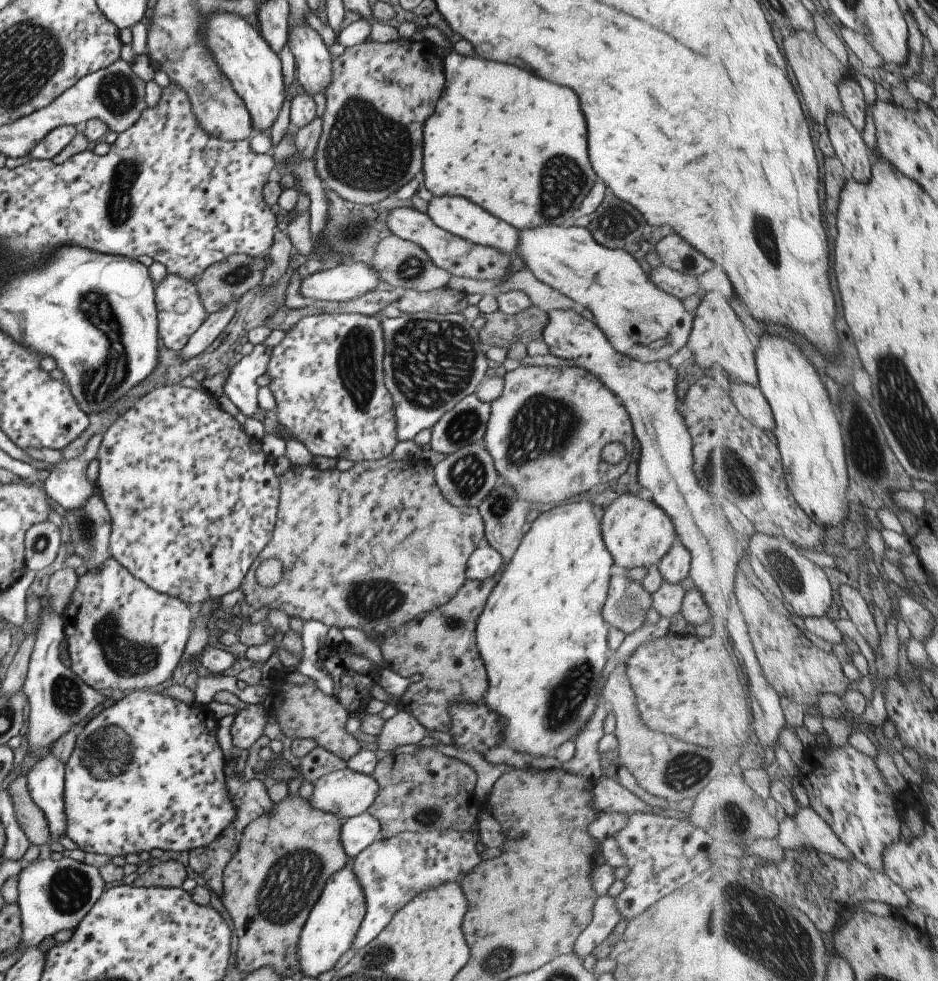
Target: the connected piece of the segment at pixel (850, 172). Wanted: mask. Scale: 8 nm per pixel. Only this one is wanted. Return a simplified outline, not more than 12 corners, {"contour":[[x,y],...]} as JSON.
{"contour":[[844,112],[826,127],[847,177],[870,182],[876,155]]}

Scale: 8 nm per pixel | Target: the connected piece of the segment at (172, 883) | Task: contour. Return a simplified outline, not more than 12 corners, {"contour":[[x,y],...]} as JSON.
{"contour":[[175,859],[139,874],[136,887],[179,888],[187,874]]}

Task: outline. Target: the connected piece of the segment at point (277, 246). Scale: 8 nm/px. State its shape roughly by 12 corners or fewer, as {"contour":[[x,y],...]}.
{"contour":[[282,226],[273,233],[260,282],[272,286],[285,273],[292,249]]}

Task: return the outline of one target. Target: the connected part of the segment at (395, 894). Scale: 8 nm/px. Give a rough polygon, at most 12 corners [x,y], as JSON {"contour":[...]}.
{"contour":[[404,831],[351,859],[371,942],[421,891],[482,861],[474,831]]}

